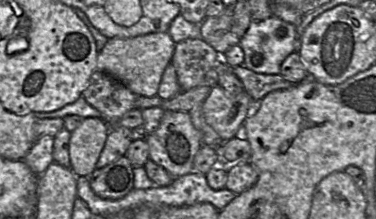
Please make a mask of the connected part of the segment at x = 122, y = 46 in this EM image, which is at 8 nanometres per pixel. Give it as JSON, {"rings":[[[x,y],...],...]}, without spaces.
{"rings":[[[168,32],[150,33],[130,38],[111,38],[98,52],[96,69],[124,84],[134,94],[157,95],[162,75],[171,62],[175,43]]]}

